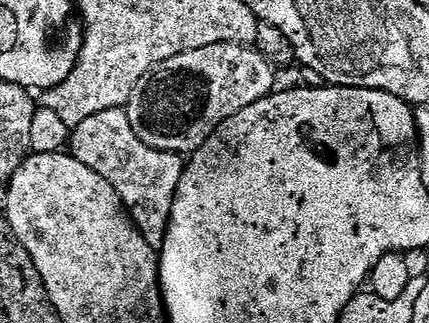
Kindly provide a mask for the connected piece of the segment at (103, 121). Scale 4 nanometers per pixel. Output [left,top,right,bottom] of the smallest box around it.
[68,107,186,250]

